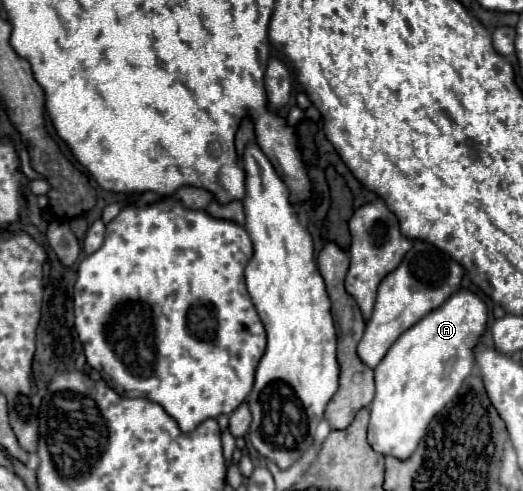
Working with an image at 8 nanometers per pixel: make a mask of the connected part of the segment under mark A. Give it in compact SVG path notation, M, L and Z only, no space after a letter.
M460 289L404 331L374 369L376 395L370 405L368 441L374 451L408 459L434 415L458 393L474 367L474 345L488 321L486 303L470 289Z

